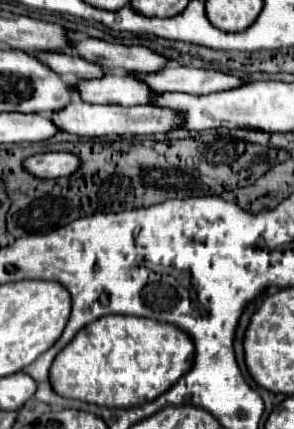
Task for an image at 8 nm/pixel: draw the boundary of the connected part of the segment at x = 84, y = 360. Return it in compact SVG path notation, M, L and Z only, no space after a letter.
M111 314L101 316L97 322L91 322L75 334L75 338L65 346L65 350L55 356L49 372L49 382L53 392L63 398L73 398L105 408L135 408L155 400L165 390L169 390L191 368L193 358L193 340L183 330L149 318Z

